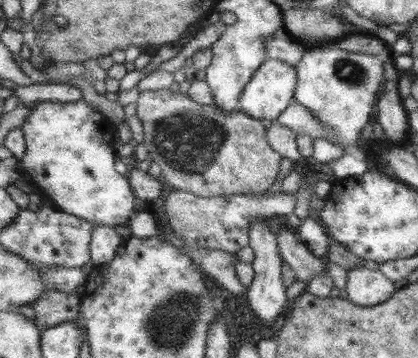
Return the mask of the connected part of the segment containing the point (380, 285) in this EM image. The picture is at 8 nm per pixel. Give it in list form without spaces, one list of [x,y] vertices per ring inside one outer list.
[[[363,266],[348,269],[346,276],[346,299],[362,307],[380,303],[394,291],[393,281],[383,277],[378,271],[370,271]]]

